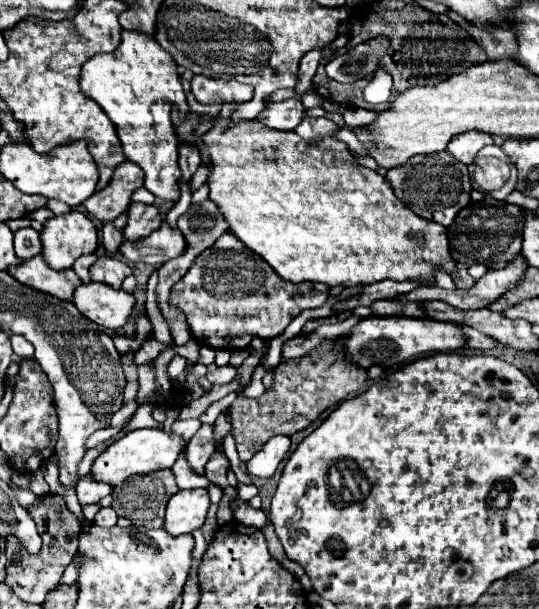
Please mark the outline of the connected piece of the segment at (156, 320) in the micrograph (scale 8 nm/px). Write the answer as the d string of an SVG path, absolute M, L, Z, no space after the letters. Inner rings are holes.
M154 271L149 277L147 283L146 311L153 325L154 338L162 343L172 343L173 345L175 345L172 340L169 327L157 307L155 295L157 283L158 273L157 271Z

